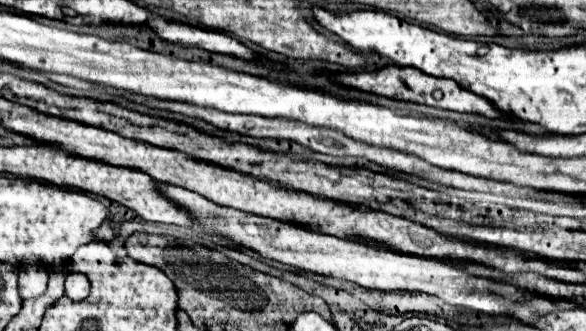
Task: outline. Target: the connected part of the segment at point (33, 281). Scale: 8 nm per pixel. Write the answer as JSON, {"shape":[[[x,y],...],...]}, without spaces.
{"shape":[[[32,264],[20,270],[20,296],[22,300],[26,298],[38,298],[47,290],[49,274],[43,266]]]}

